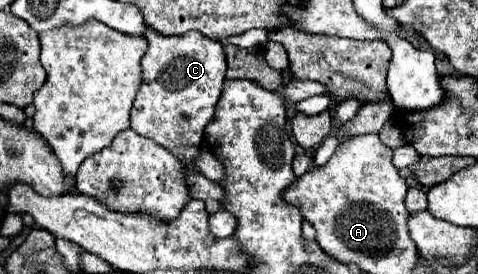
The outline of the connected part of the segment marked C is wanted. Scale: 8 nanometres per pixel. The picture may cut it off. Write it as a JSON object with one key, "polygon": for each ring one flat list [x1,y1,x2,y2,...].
{"polygon":[[147,27,145,37,149,41,149,49,143,57,143,83,131,111,131,129,153,139,183,163,183,173,193,199,215,199,223,203,223,187,199,173,193,163,201,153,205,123,213,117,215,103,221,95,227,71,223,45,199,31,165,37]]}

